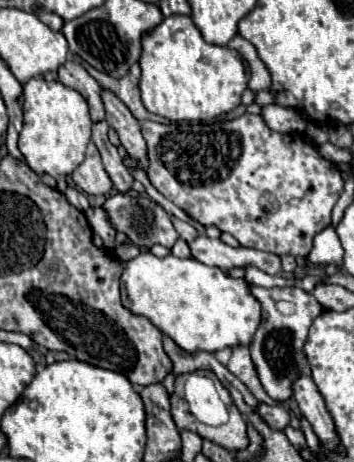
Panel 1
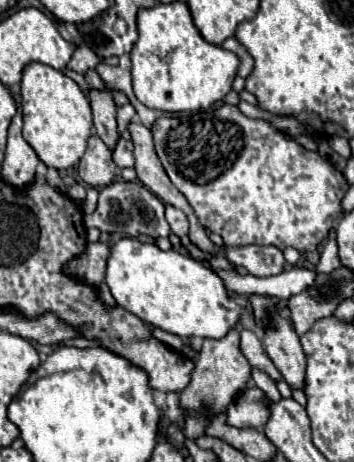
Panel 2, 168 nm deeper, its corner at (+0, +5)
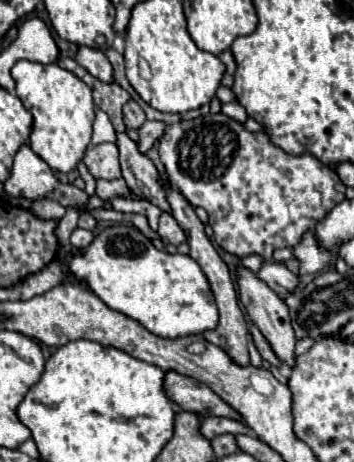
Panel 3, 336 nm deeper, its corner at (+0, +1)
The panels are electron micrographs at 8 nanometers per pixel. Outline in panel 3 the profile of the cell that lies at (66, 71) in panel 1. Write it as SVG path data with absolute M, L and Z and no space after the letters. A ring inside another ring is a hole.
M117 134L117 146L119 146L119 162L123 178L129 190L139 198L153 202L163 212L171 214L171 206L165 196L165 186L153 162L139 152L137 144L127 134Z

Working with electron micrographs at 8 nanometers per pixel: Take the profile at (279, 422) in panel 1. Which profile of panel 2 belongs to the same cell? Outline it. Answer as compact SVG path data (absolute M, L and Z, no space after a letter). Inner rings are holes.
M257 386L241 390L227 406L227 422L237 428L261 430L271 416L269 398Z

